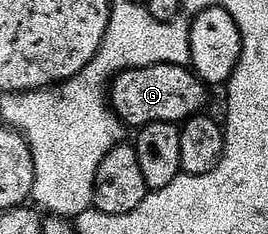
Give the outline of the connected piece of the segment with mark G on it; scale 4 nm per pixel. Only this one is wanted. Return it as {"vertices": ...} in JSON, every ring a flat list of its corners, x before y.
{"vertices":[[155,64,138,70,124,70,111,83,107,98,111,109,126,127,150,126,156,122,183,124,206,109,207,87,189,66]]}

